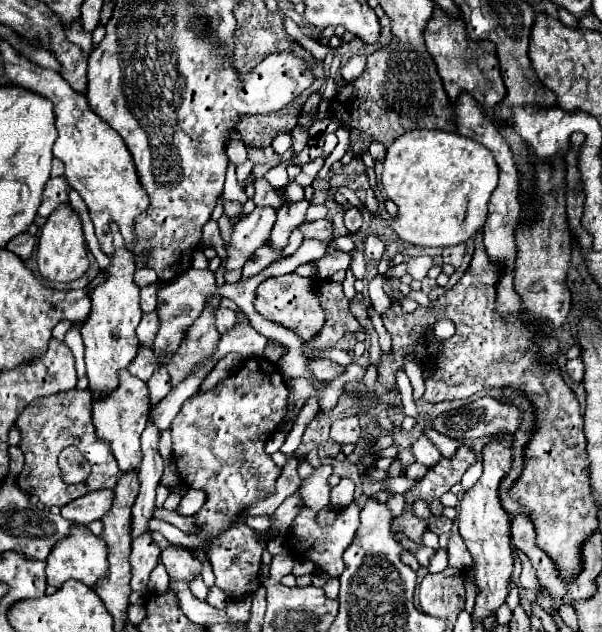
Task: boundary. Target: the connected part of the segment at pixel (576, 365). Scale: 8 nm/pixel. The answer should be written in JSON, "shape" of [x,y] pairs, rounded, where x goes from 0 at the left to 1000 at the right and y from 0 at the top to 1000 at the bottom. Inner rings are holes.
{"shape":[[[965,566],[945,570],[945,573],[942,573],[942,589],[945,589],[949,601],[962,608],[962,604],[968,601],[968,573],[965,573]]]}

